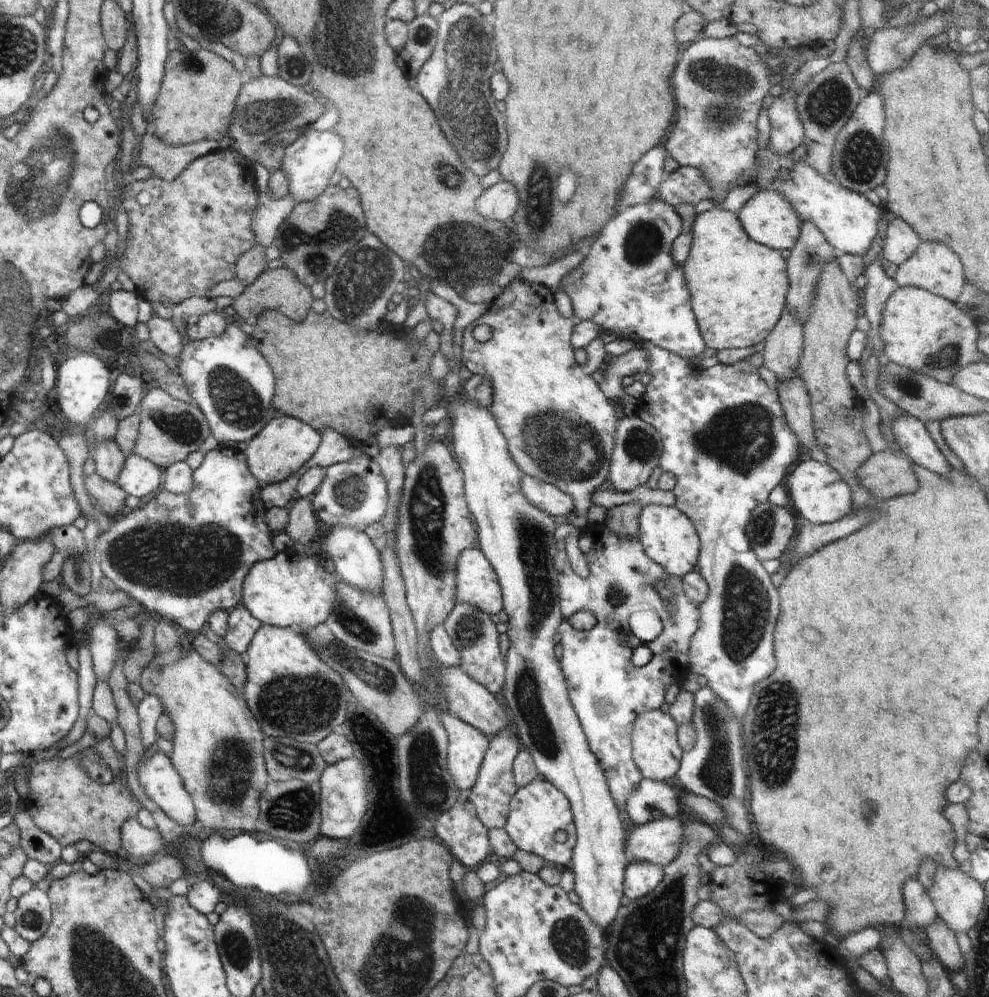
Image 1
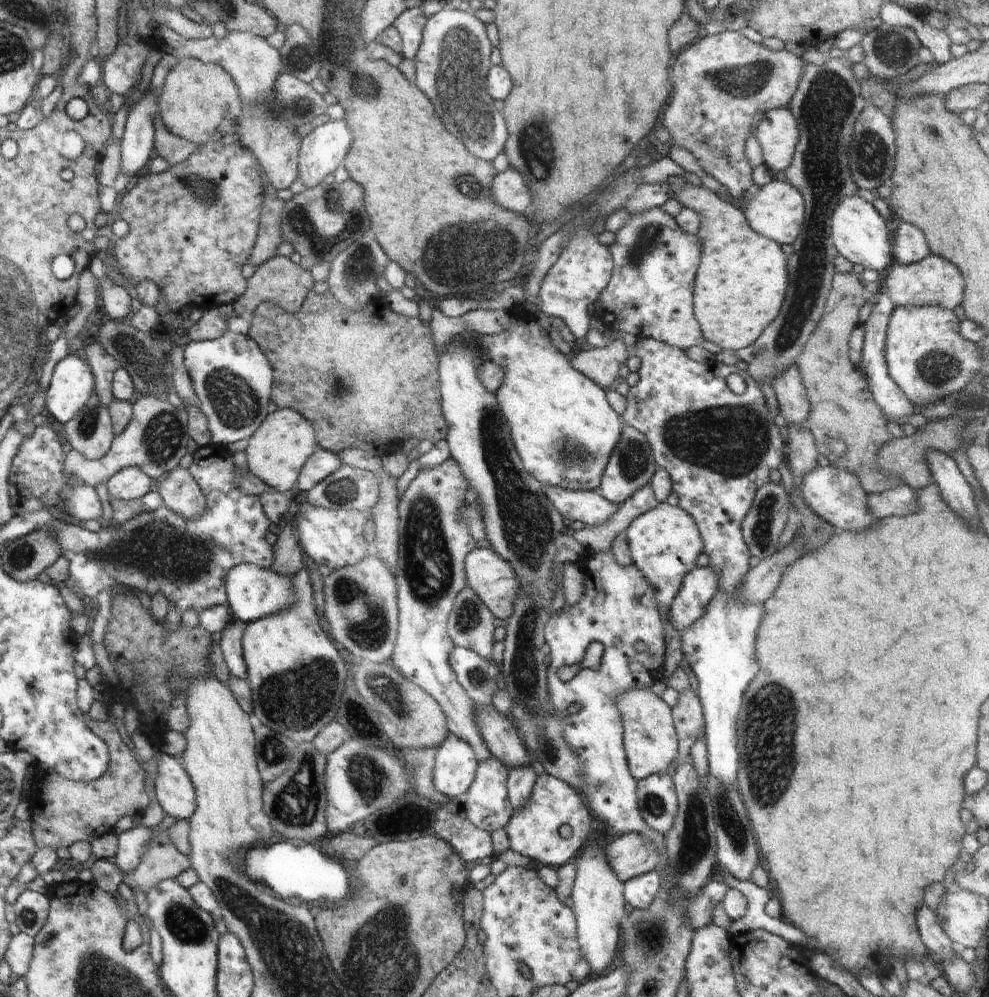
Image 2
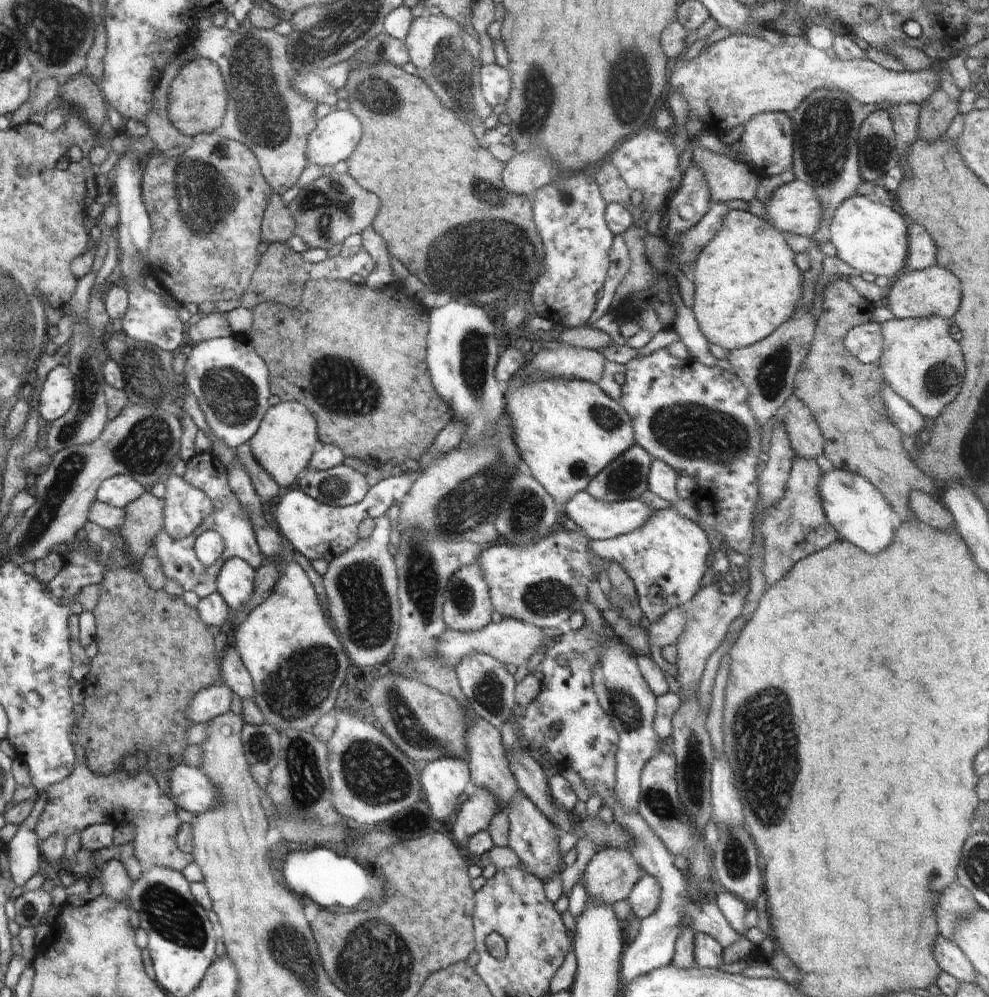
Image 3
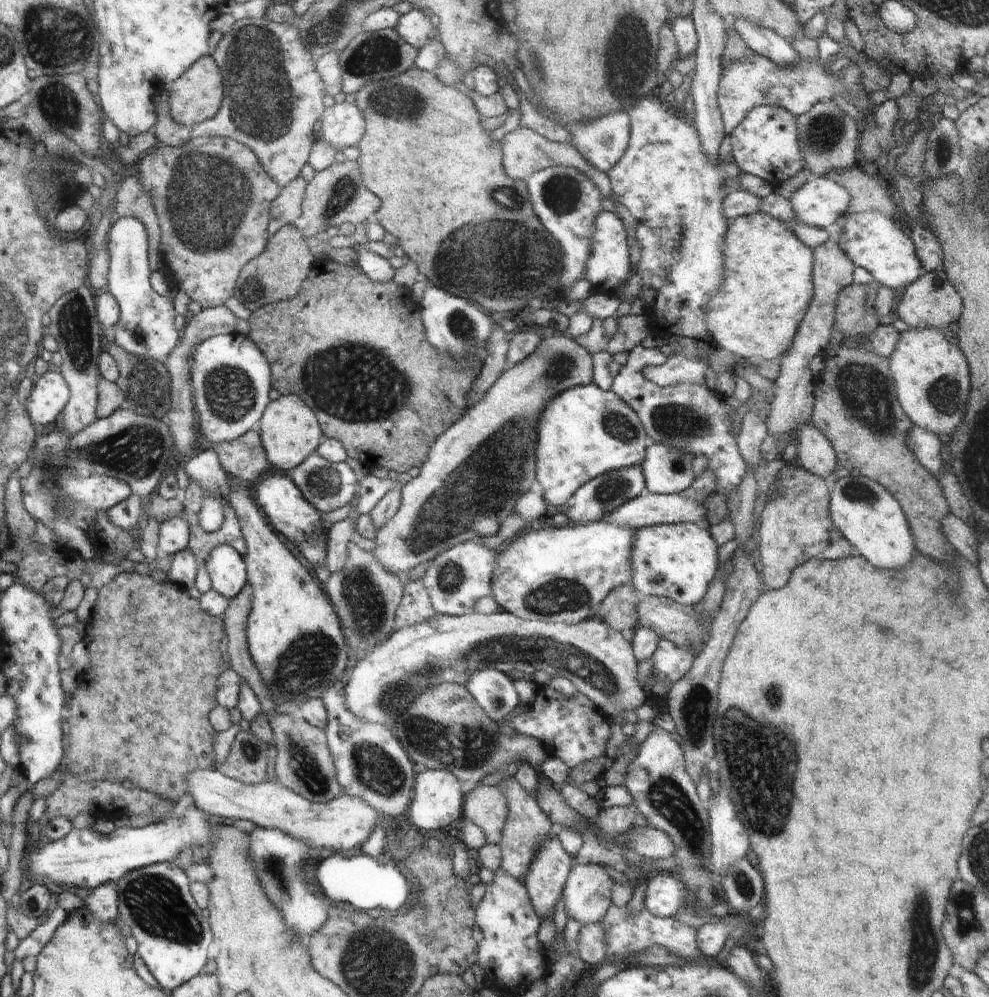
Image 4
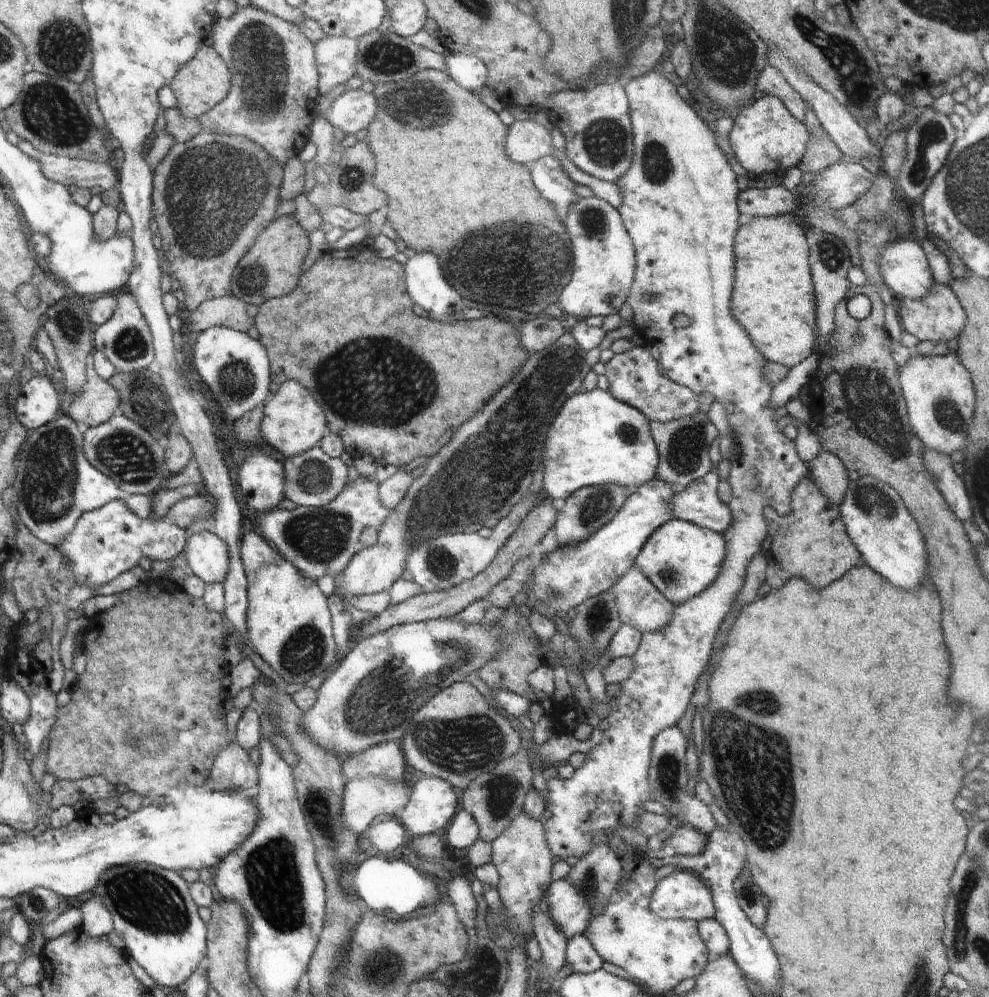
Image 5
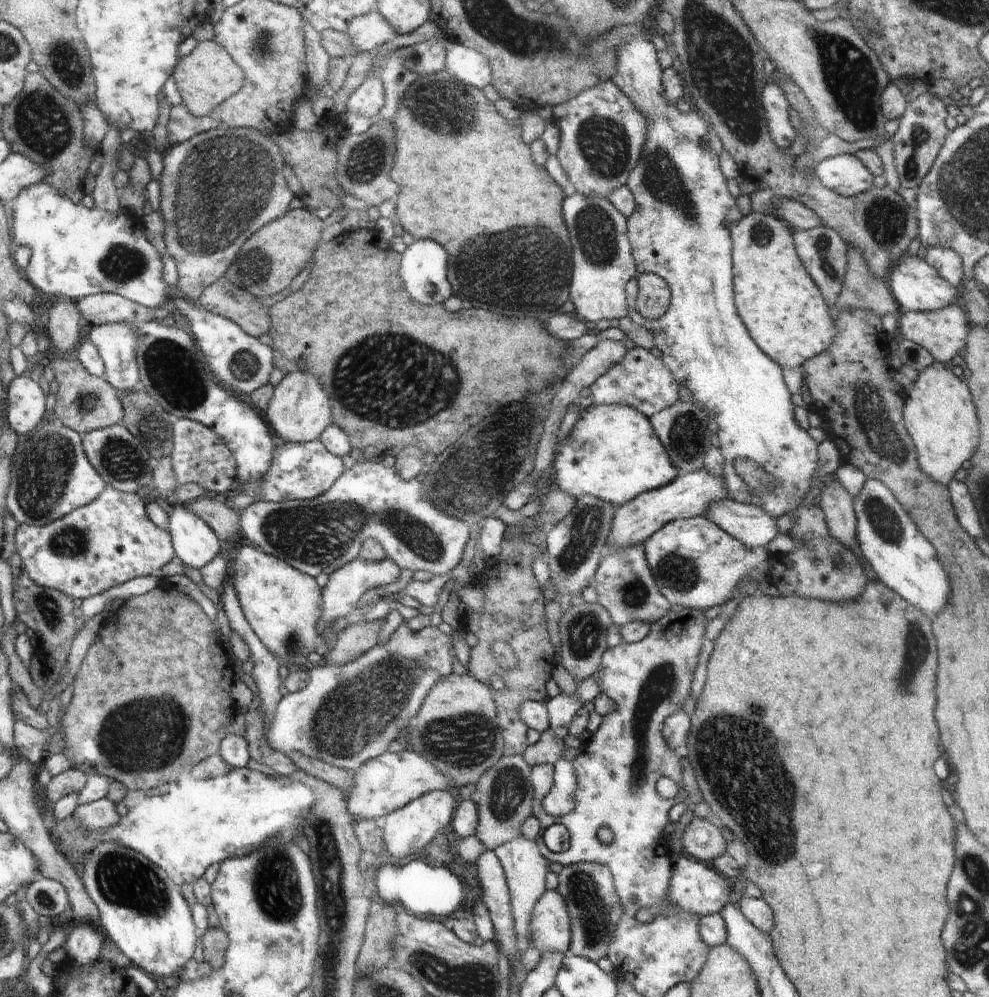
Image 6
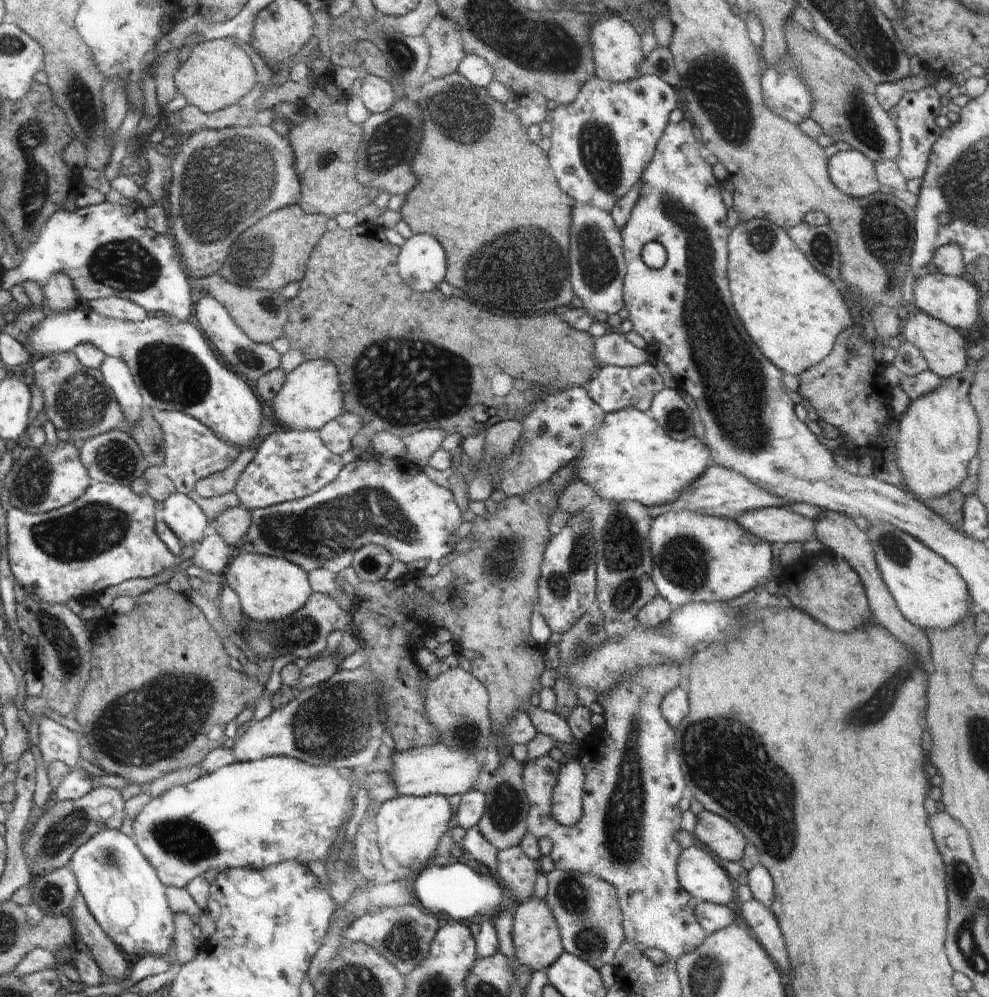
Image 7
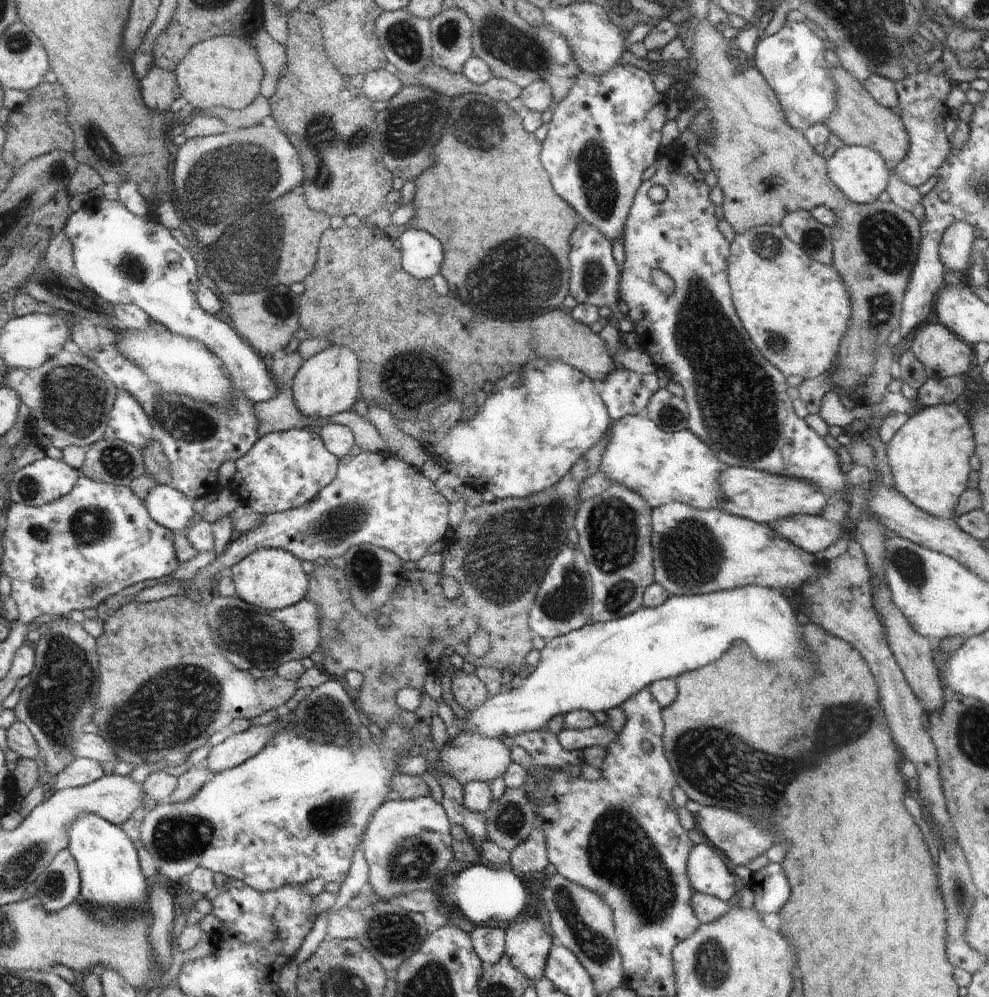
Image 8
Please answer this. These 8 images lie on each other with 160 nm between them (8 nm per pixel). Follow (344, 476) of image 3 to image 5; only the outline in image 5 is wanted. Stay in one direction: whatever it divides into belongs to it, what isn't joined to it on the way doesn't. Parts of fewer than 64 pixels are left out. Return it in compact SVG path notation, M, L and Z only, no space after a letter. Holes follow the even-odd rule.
M318 446L296 457L283 458L286 472L286 498L303 506L327 506L335 501L346 486L348 468L339 457L332 458Z

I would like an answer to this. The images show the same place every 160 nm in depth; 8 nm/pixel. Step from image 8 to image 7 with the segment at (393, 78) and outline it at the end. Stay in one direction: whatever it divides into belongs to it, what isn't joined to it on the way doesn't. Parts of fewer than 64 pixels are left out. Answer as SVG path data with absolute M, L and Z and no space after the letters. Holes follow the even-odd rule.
M367 73L362 77L360 99L372 113L383 113L394 104L397 95L390 82Z

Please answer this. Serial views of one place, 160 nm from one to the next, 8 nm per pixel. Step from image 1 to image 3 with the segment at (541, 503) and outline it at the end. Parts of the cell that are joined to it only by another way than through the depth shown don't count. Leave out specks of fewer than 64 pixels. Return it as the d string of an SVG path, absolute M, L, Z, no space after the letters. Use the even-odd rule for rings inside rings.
M585 491L570 498L561 508L563 519L570 519L576 523L578 529L588 534L593 542L638 530L652 518L652 514L656 514L656 511L640 499L604 502L604 500L592 498Z

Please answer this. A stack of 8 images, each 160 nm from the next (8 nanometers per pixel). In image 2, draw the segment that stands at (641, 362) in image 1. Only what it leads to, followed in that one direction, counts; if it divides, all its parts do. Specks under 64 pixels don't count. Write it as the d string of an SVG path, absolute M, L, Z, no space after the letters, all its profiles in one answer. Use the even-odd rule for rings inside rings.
M617 339L601 349L586 345L576 348L575 353L571 365L604 390L613 388L620 380L618 372L630 357L628 347Z

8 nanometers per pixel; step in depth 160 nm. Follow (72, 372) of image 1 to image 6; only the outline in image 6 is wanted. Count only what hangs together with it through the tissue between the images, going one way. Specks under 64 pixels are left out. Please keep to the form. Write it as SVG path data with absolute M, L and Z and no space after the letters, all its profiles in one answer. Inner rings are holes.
M26 376L12 382L8 390L8 421L17 434L34 430L46 412L46 394Z

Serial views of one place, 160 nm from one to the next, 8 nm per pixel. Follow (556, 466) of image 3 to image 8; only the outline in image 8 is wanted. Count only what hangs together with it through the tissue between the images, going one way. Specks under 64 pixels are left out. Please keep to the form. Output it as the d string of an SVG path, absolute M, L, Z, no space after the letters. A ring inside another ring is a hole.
M645 414L615 420L606 432L607 446L599 470L610 483L619 483L639 494L651 509L676 501L697 509L723 507L719 476L726 466L690 429L669 433Z

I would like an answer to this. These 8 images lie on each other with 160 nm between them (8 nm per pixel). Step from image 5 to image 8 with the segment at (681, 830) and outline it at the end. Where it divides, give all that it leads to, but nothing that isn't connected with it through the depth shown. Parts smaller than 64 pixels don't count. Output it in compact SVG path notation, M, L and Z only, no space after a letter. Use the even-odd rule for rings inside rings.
M703 806L702 810L694 815L694 818L697 829L710 840L711 846L724 852L730 858L730 862L736 866L748 865L752 859L766 854L766 850L772 846L772 836L766 830L762 830L749 816L740 814L738 811Z

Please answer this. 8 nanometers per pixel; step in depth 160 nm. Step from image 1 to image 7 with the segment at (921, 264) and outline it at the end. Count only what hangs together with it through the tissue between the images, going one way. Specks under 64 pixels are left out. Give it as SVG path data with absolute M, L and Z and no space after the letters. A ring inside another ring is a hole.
M916 310L909 314L909 318L903 321L901 338L916 346L927 360L929 369L943 379L962 372L967 367L969 344L966 335L925 312Z

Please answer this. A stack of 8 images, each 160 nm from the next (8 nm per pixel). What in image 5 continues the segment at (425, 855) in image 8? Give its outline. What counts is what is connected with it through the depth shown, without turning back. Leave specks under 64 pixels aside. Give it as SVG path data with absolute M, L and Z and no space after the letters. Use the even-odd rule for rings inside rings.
M418 775L414 781L408 804L404 806L404 809L400 810L396 817L402 824L406 834L412 837L412 840L428 834L444 834L444 830L448 830L448 826L452 825L456 814L459 813L460 808L463 806L461 792L460 789L451 786L442 778Z

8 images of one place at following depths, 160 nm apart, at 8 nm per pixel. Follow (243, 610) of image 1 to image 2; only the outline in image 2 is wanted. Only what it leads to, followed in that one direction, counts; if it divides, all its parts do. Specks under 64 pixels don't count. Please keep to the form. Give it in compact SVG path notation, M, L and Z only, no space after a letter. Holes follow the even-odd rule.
M231 619L222 631L222 637L219 641L224 660L228 664L230 676L241 679L247 678L247 666L243 655L243 646L241 645L246 625L245 622Z

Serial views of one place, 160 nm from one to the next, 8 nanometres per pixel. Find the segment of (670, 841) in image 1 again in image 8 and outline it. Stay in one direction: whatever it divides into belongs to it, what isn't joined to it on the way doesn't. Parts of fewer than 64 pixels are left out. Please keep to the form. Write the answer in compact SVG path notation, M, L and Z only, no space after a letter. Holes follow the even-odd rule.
M536 912L526 915L505 929L505 955L512 966L537 981L545 976L552 937Z

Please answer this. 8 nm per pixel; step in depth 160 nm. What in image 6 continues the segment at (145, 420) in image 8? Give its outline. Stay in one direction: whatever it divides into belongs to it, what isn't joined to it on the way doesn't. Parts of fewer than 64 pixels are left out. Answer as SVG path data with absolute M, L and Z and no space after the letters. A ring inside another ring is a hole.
M116 322L89 327L85 336L94 343L106 364L105 380L117 391L135 391L139 385L139 367L135 347L139 328L131 323Z

